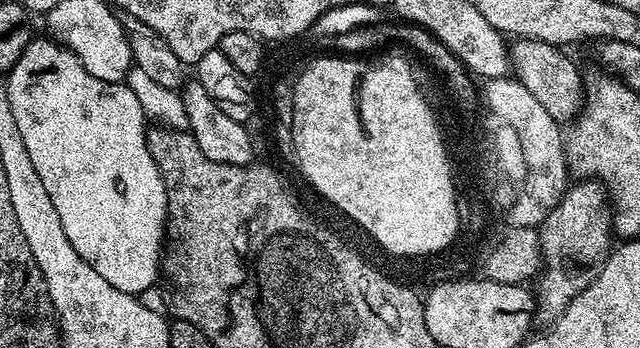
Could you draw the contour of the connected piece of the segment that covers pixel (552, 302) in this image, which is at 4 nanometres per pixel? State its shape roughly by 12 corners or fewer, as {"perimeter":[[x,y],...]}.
{"perimeter":[[575,184],[537,227],[540,318],[560,317],[613,248],[607,186]]}

